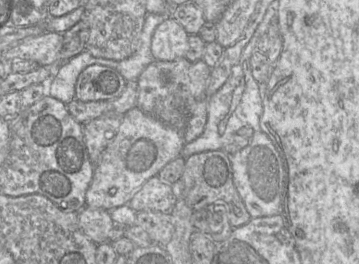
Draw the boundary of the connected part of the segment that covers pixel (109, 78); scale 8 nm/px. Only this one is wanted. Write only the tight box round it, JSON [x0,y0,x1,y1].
[75,65,126,102]

